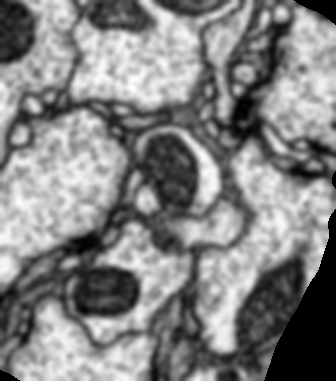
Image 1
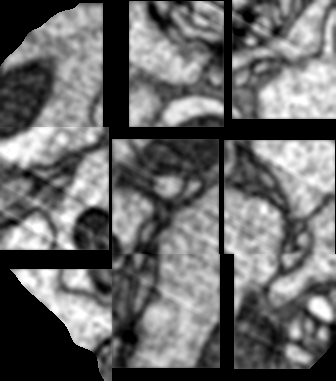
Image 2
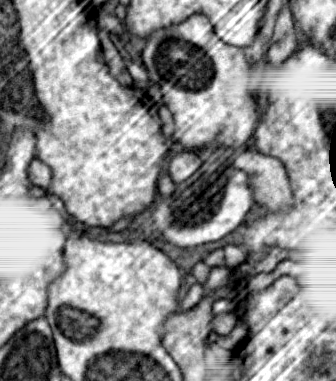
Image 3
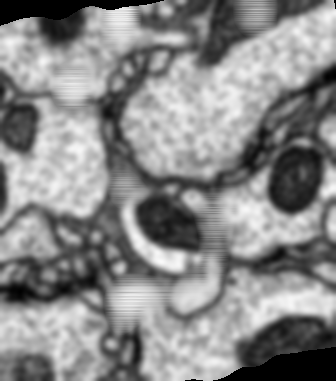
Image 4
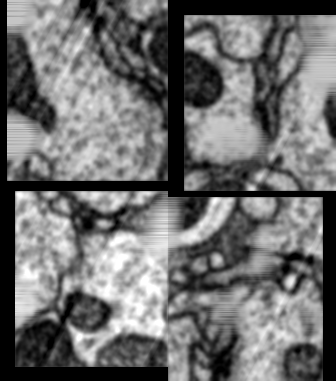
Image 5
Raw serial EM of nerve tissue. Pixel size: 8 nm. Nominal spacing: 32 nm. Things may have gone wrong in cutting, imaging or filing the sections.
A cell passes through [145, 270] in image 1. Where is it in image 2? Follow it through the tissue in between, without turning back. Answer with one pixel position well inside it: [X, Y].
[97, 216]

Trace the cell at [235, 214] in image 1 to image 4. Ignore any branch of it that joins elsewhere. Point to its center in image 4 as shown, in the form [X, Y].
[188, 295]

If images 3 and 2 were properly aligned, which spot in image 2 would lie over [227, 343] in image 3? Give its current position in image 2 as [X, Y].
[272, 8]

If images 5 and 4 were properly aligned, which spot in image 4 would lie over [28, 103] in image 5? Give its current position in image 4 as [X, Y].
[218, 37]

